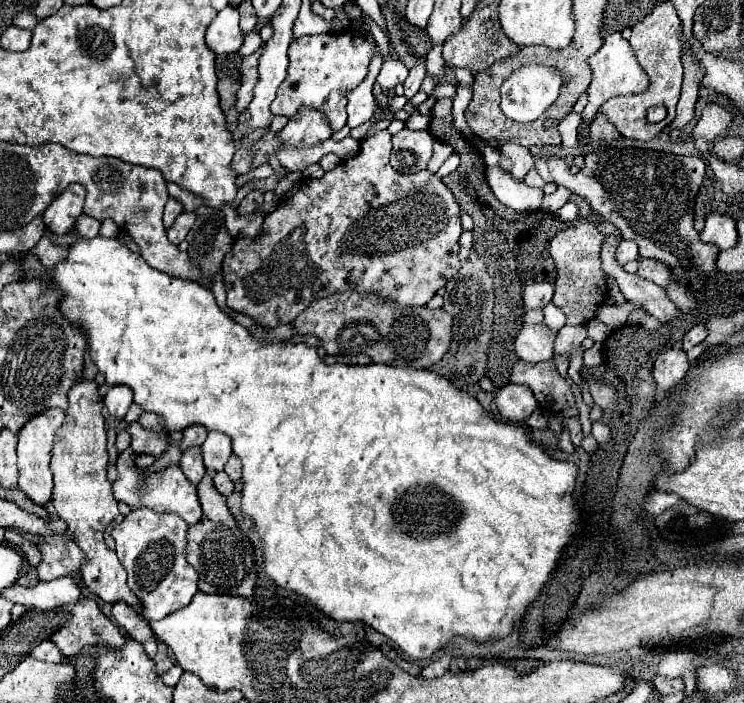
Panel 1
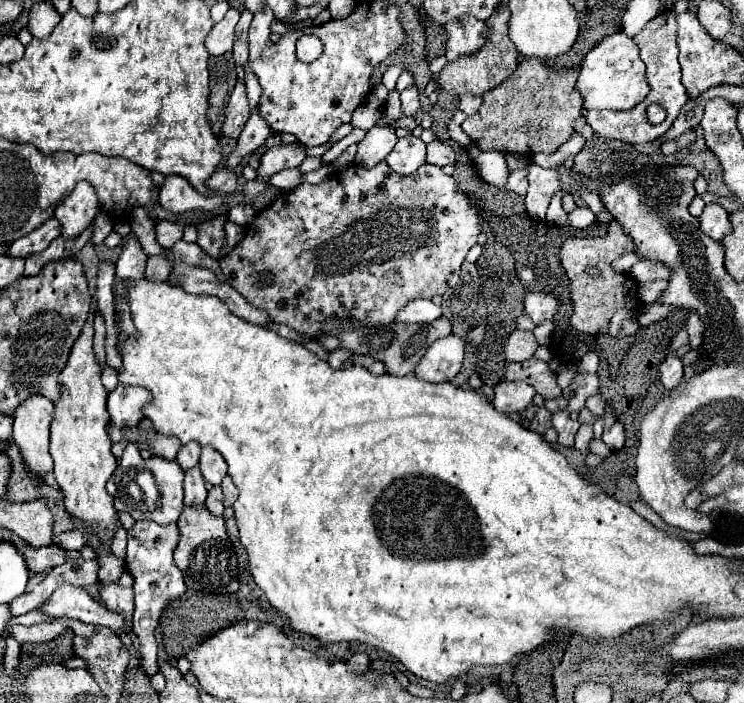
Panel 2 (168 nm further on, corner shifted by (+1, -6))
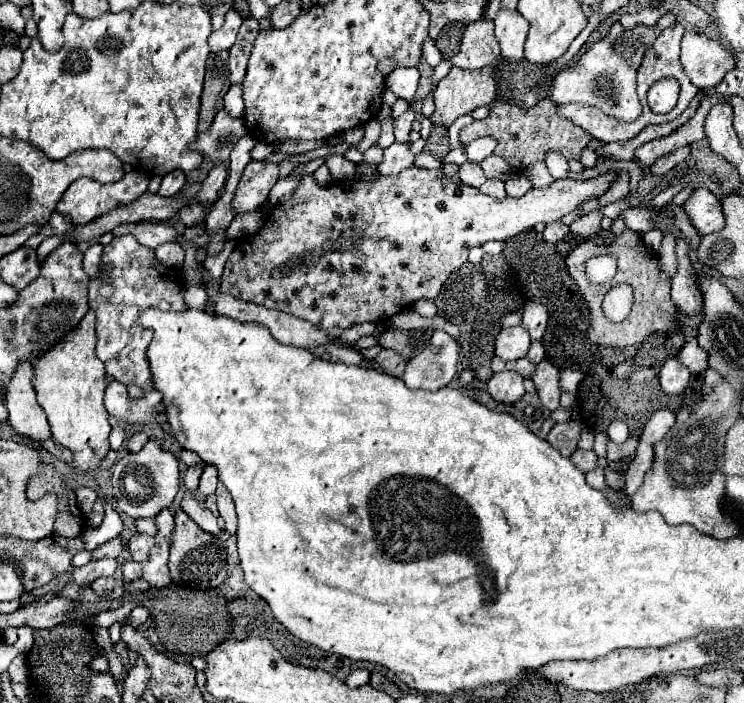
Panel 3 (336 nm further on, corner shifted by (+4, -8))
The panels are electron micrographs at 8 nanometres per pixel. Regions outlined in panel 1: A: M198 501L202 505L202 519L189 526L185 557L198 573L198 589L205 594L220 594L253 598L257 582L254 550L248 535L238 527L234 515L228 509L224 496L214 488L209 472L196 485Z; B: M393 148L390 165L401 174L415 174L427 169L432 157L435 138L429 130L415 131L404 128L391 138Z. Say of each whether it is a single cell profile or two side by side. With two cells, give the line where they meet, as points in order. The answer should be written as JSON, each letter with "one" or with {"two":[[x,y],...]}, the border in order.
{"A":"one","B":"one"}

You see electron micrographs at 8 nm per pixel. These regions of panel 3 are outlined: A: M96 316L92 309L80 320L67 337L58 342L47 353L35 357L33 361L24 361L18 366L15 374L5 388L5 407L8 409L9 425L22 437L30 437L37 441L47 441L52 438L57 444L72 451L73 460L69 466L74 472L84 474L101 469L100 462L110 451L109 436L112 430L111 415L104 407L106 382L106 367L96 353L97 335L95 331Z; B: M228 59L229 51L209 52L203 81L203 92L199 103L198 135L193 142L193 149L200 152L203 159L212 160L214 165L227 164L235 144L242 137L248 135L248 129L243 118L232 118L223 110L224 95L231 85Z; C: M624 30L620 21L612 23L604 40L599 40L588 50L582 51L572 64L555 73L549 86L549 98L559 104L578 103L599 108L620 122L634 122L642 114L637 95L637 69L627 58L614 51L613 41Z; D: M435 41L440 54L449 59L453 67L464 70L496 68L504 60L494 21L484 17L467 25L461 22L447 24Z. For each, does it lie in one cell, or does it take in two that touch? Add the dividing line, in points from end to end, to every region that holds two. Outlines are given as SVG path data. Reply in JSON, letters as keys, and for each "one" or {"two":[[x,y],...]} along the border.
{"A":{"two":[[31,361],[33,371],[32,383],[35,389],[36,401],[45,414],[51,436]]},"B":{"two":[[222,108],[213,117],[210,125],[198,133]]},"C":"one","D":{"two":[[467,25],[460,34],[459,50],[448,58]]}}

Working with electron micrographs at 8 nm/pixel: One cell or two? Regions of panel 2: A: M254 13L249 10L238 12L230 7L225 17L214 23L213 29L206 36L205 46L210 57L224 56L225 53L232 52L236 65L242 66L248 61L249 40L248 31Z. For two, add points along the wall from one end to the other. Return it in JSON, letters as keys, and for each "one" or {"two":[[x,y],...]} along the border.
{"A":{"two":[[240,13],[233,31],[232,51]]}}

